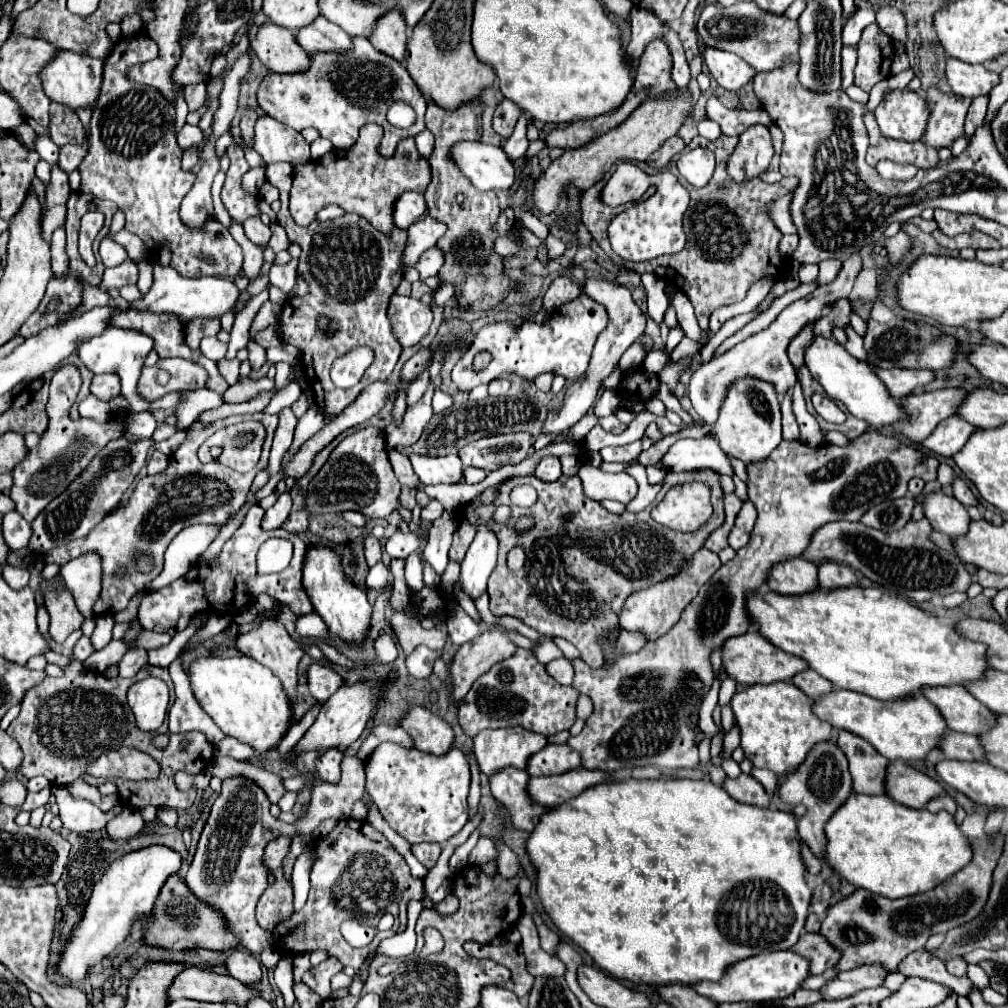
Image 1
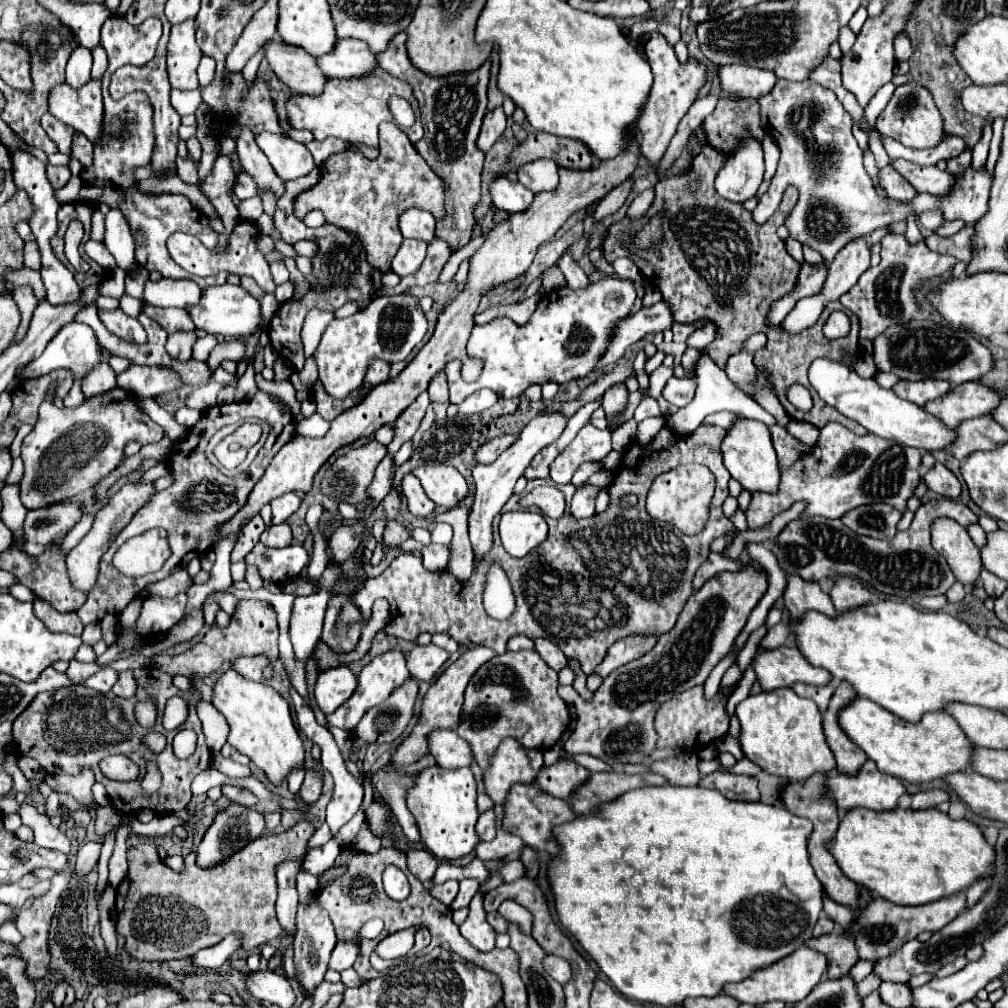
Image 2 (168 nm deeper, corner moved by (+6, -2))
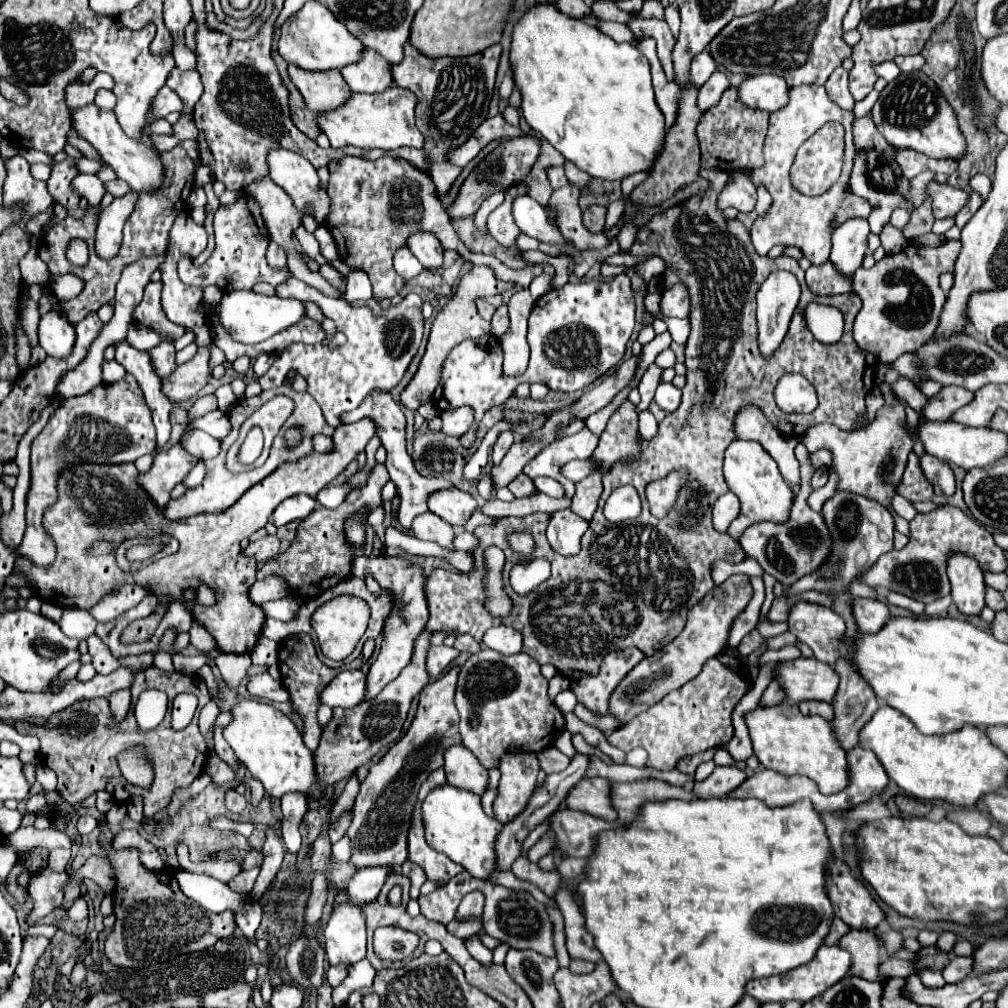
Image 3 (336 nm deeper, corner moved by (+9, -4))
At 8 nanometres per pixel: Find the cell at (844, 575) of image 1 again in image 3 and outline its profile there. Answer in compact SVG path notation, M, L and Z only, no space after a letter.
M855 599L855 619L861 633L877 633L883 629L887 619L891 619L889 607L883 601L873 599Z

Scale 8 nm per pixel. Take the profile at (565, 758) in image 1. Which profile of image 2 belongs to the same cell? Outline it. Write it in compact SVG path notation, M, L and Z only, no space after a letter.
M560 757L554 765L540 767L536 775L536 785L558 799L566 799L566 793L570 793L570 789L576 789L582 781L586 781L586 775L590 775L588 769Z

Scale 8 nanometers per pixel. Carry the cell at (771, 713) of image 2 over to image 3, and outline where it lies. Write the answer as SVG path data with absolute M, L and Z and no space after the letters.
M781 703L779 707L757 707L745 715L753 751L761 765L779 771L785 777L805 775L819 785L823 795L833 795L849 785L849 765L845 751L833 735L831 723L819 715L801 715L797 705Z

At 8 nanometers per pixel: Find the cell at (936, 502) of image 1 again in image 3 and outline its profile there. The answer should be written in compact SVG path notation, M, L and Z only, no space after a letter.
M953 555L947 565L951 597L963 615L979 615L985 607L985 581L975 559Z

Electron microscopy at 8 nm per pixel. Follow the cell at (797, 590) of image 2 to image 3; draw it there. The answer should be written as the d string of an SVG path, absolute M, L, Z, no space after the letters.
M797 603L789 615L789 631L813 649L815 659L827 665L839 659L839 639L843 639L845 623L829 607Z

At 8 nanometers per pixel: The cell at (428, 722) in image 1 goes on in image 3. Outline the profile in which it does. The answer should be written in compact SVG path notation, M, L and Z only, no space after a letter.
M461 745L447 749L445 773L447 773L447 783L453 787L471 791L479 797L487 791L487 785L489 785L487 769L479 765L475 755L471 755L471 751L467 751Z

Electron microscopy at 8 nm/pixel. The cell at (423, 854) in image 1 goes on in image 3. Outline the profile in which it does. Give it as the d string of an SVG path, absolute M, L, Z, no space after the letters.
M407 861L407 863L403 863L401 865L401 871L403 871L403 875L407 875L409 879L411 879L411 891L409 891L409 895L411 895L411 899L417 899L419 897L419 887L425 883L425 871L419 867L419 865L415 865L415 863L411 863L411 861Z

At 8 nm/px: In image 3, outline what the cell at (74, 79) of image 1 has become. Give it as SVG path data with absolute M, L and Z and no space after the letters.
M95 103L85 105L85 107L73 111L73 129L83 139L89 139L89 143L93 147L97 147L97 151L101 153L101 159L107 161L115 169L117 177L127 181L133 191L137 191L137 193L155 193L161 187L163 177L165 177L165 167L159 159L159 153L153 151L151 147L147 147L143 141L129 139L121 131L121 127L115 119L115 113L101 111L101 109L97 109Z

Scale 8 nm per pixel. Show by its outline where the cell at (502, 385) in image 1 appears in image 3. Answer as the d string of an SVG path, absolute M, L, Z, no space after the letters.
M459 407L459 409L447 409L441 413L441 433L449 437L459 437L467 431L471 425L471 409L469 407Z

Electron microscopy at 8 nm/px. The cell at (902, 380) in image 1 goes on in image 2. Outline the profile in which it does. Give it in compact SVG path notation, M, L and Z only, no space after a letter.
M930 379L930 381L898 381L892 391L906 399L912 401L916 405L924 405L926 401L932 401L940 395L944 395L950 389L948 381L940 381L940 379Z

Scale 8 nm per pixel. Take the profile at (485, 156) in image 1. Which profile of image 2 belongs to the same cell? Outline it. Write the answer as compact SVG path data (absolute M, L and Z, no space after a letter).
M500 173L490 175L488 193L490 193L492 203L506 213L520 213L522 209L526 209L530 205L532 197L534 197L534 193L530 189L526 189L518 181L512 183L506 175L500 175Z

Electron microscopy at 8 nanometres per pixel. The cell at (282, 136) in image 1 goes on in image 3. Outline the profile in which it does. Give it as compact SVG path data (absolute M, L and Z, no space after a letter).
M271 151L269 167L273 183L287 191L297 211L311 215L319 227L325 227L331 211L331 199L319 197L321 183L315 167L293 151Z

